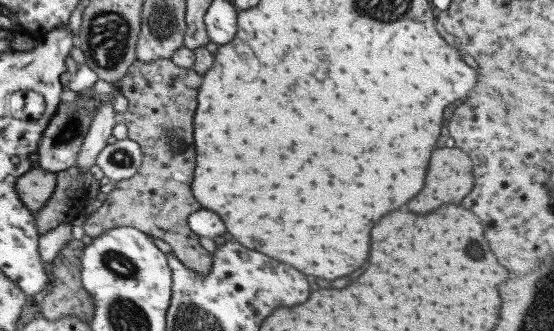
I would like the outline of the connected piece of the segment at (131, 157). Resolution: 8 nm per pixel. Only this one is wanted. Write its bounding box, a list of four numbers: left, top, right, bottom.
[96,139,144,180]

